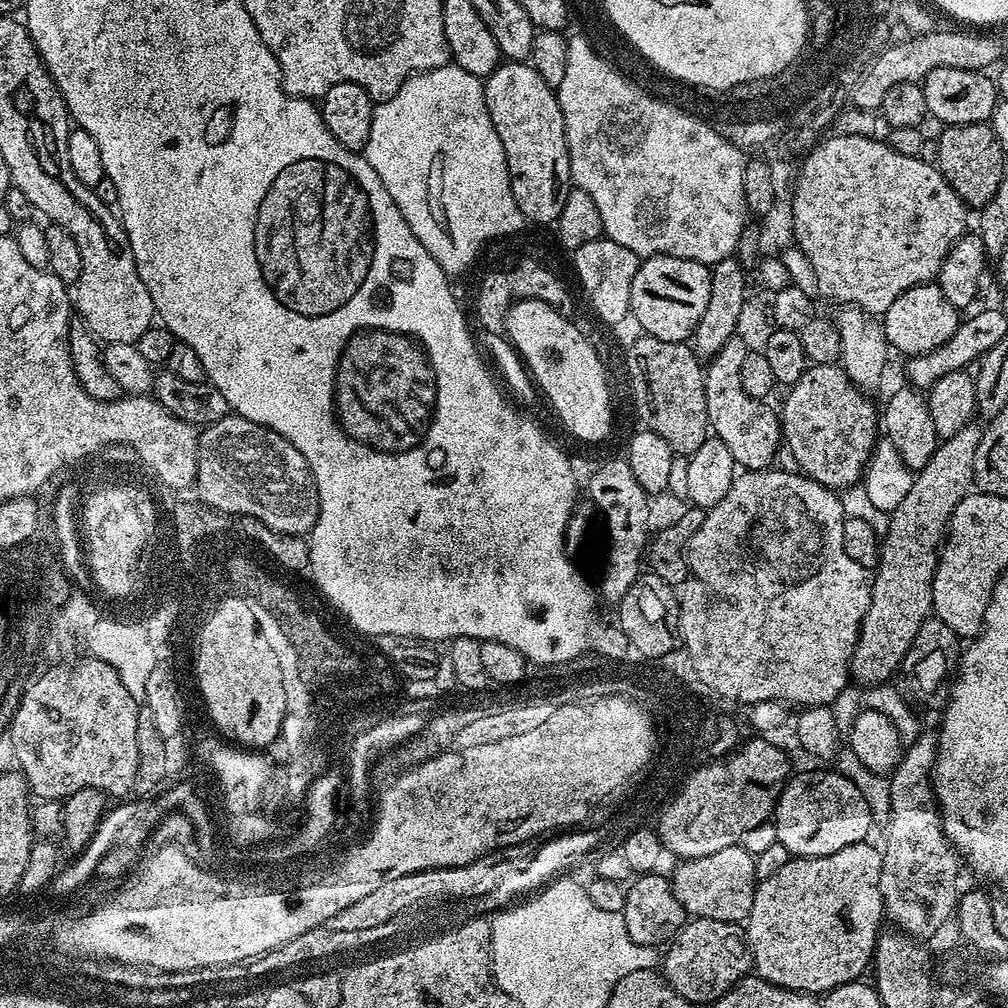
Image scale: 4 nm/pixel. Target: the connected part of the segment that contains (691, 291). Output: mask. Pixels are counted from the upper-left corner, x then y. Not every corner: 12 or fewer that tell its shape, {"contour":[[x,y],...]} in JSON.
{"contour":[[650,256],[631,315],[666,342],[687,341],[710,299],[711,267]]}

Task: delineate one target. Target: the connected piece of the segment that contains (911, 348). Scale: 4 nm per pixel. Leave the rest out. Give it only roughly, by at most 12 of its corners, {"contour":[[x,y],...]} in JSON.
{"contour":[[939,283],[915,284],[882,314],[905,357],[926,355],[962,321]]}

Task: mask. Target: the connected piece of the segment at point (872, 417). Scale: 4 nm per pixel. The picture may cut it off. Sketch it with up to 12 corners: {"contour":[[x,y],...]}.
{"contour":[[839,363],[808,366],[778,415],[795,467],[859,485],[875,408]]}

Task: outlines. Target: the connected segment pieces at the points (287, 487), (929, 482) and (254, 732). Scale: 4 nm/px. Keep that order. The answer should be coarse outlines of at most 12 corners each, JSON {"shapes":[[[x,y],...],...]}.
{"shapes":[[[235,414],[199,433],[194,487],[213,513],[307,537],[306,458]],[[984,428],[937,443],[890,514],[852,651],[861,689],[901,671],[933,615],[948,519]],[[224,604],[200,640],[198,696],[241,749],[281,739],[280,668],[252,624]]]}

